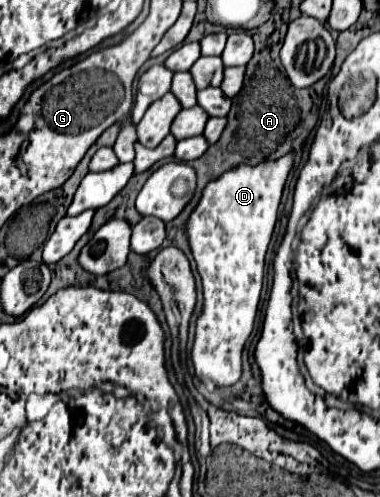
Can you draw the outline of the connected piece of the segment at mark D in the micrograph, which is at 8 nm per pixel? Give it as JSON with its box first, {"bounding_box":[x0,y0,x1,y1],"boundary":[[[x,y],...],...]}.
{"bounding_box":[188,155,292,387],"boundary":[[[284,155],[278,161],[264,161],[256,167],[238,165],[236,169],[226,171],[220,179],[208,183],[198,207],[190,215],[188,235],[190,235],[196,267],[204,285],[204,311],[196,323],[192,361],[196,367],[196,375],[204,383],[210,381],[212,385],[226,387],[226,385],[234,385],[242,375],[242,349],[254,329],[254,317],[258,311],[258,301],[264,281],[264,257],[276,225],[278,205],[290,169],[292,169],[292,155]]]}

